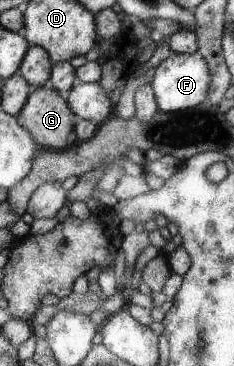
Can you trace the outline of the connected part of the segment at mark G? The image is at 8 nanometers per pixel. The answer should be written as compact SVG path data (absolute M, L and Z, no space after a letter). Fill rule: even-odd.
M37 87L18 115L38 144L46 149L67 150L75 144L74 112L59 92L50 87Z

